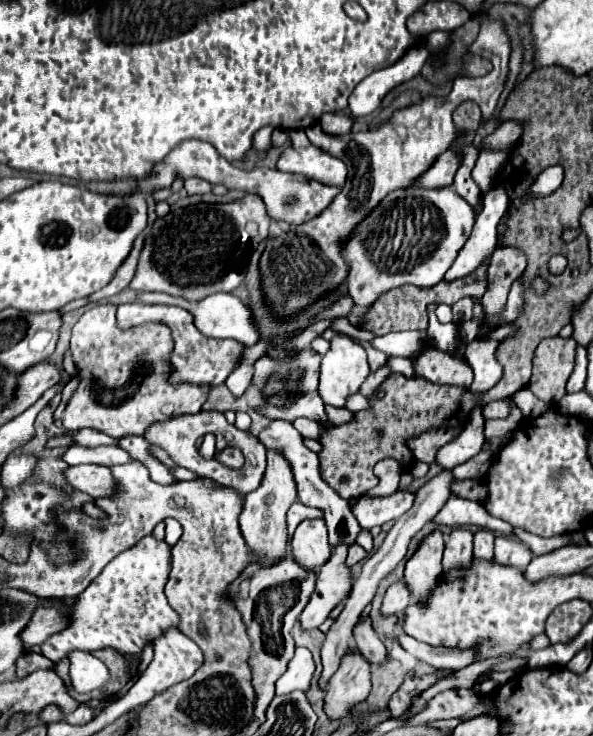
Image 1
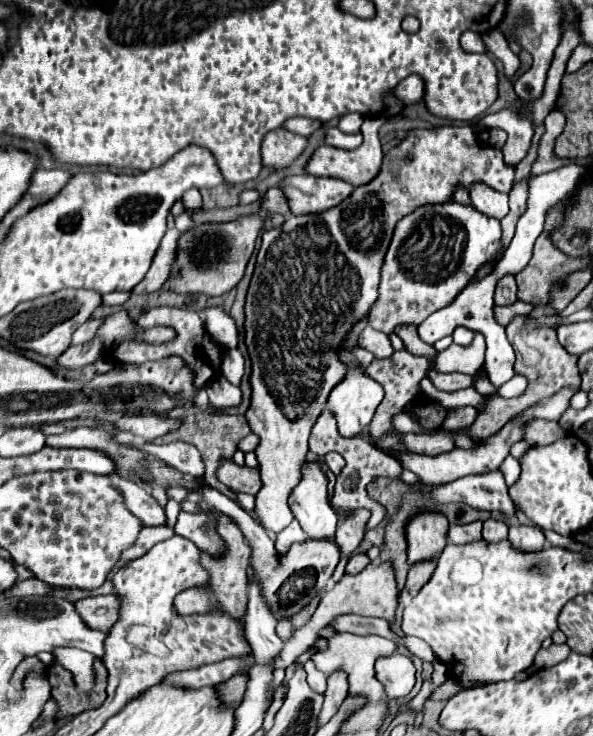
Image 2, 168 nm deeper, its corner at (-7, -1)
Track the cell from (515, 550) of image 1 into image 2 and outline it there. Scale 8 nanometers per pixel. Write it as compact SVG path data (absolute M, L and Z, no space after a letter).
M515 524L515 526L509 528L509 538L507 540L519 552L539 552L539 550L545 548L545 536L543 536L543 532L537 530L537 528L521 526L521 524Z

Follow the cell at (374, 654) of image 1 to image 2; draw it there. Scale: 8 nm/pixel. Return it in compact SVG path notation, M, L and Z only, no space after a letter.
M389 654L375 662L377 680L385 686L389 700L405 698L415 684L415 666L403 654Z

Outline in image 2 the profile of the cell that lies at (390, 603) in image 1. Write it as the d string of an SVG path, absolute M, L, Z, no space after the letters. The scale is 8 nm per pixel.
M427 560L427 562L411 566L411 570L407 574L407 582L405 582L405 592L411 592L413 588L421 588L423 584L427 584L427 580L433 574L435 566L437 566L435 560Z

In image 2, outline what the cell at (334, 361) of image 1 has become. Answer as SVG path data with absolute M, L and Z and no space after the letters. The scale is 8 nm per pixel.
M353 366L345 380L331 390L327 408L335 414L341 436L355 436L369 428L369 422L383 400L383 388L373 378L365 376L363 366Z

